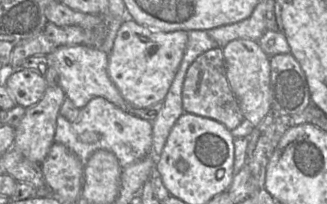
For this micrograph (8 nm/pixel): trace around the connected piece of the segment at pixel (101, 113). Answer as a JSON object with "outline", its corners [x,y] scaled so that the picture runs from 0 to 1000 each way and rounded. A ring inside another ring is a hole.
{"outline":[[[584,147],[575,157],[572,225],[557,299],[508,475],[492,505],[492,534],[465,598],[379,549],[321,480],[294,475],[278,485],[245,534],[229,593],[208,593],[190,569],[177,569],[168,701],[205,721],[257,799],[266,794],[284,750],[306,735],[343,745],[376,828],[416,799],[450,760],[465,765],[471,784],[486,784],[526,623],[544,578],[566,549],[557,525],[557,422],[575,328],[612,265],[661,230],[667,230],[661,201],[651,196],[630,152]],[[254,647],[297,652],[300,686],[278,701],[245,691],[242,667]]]}

